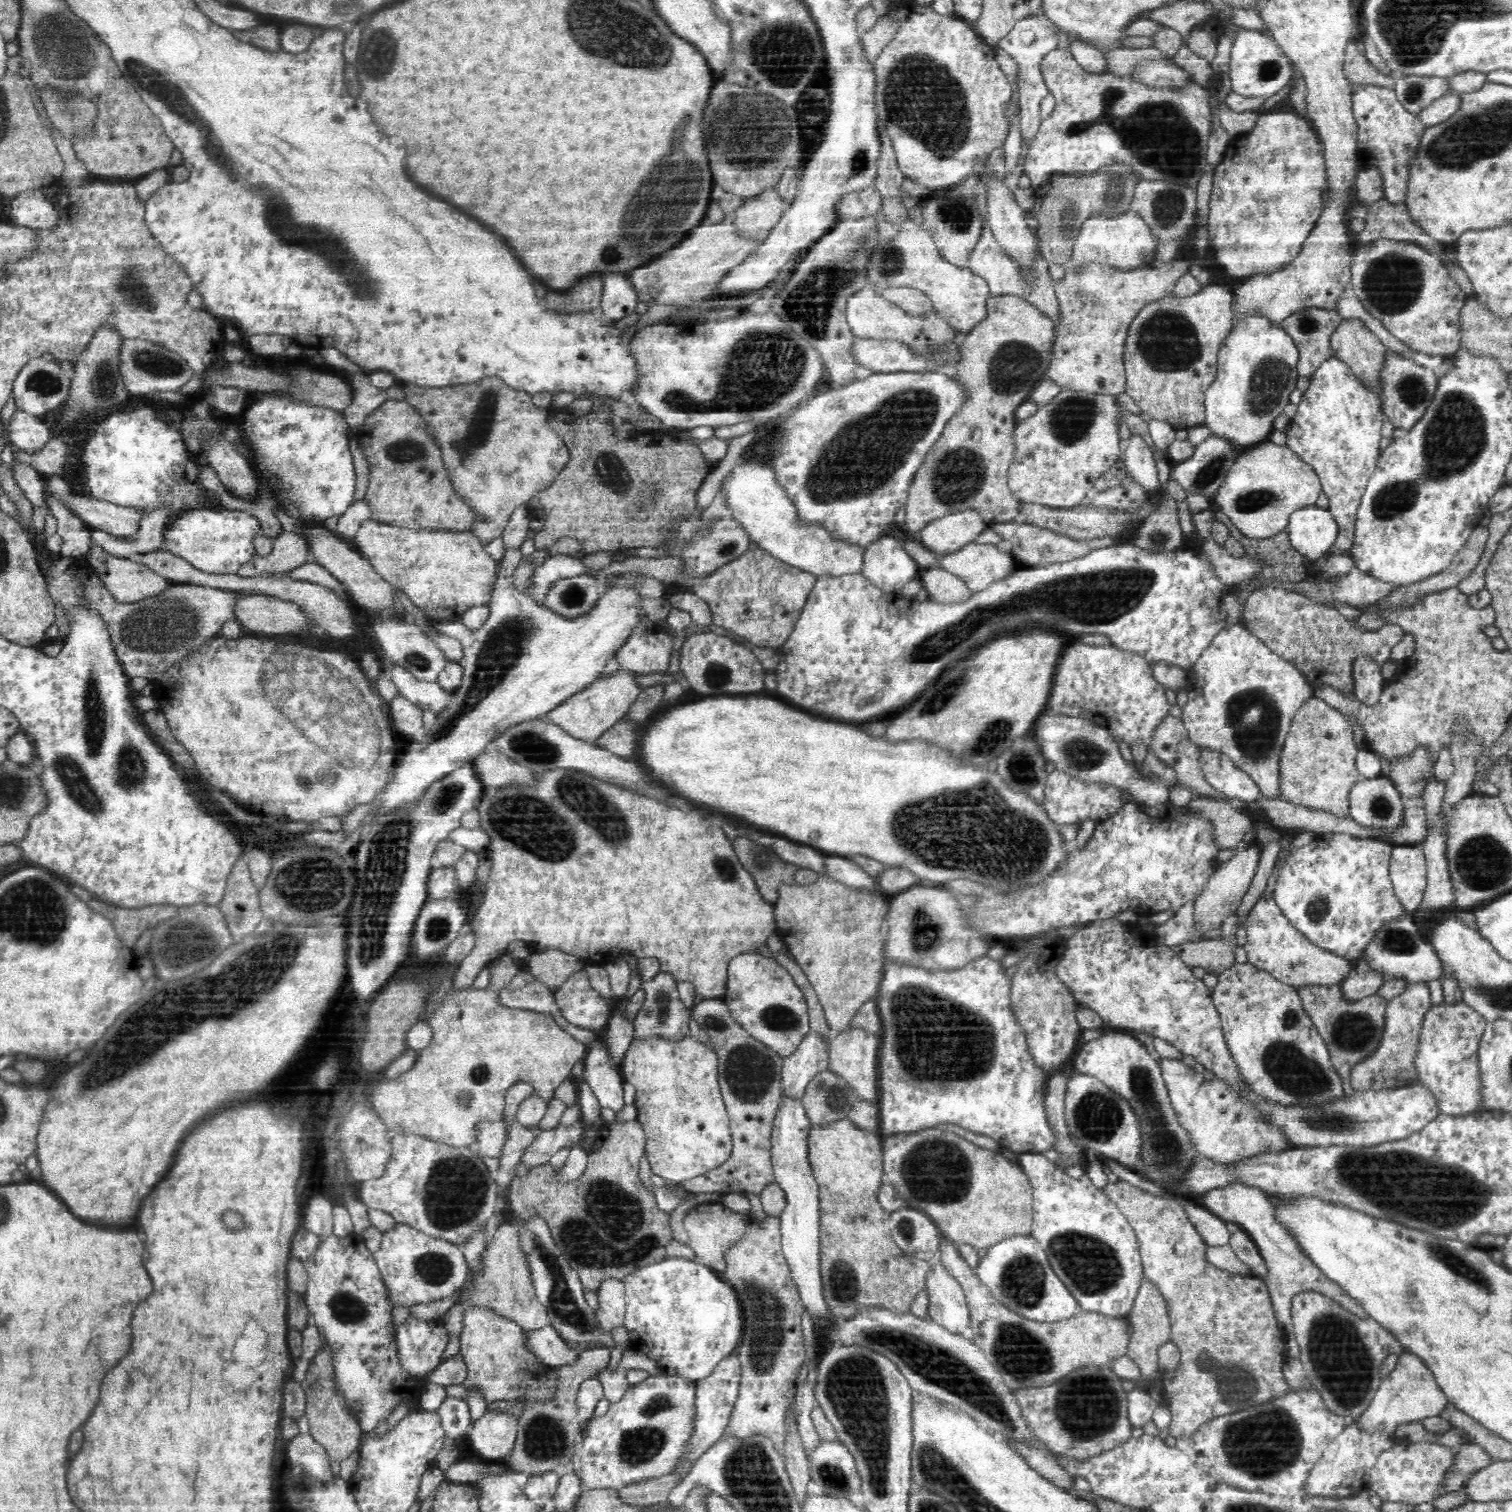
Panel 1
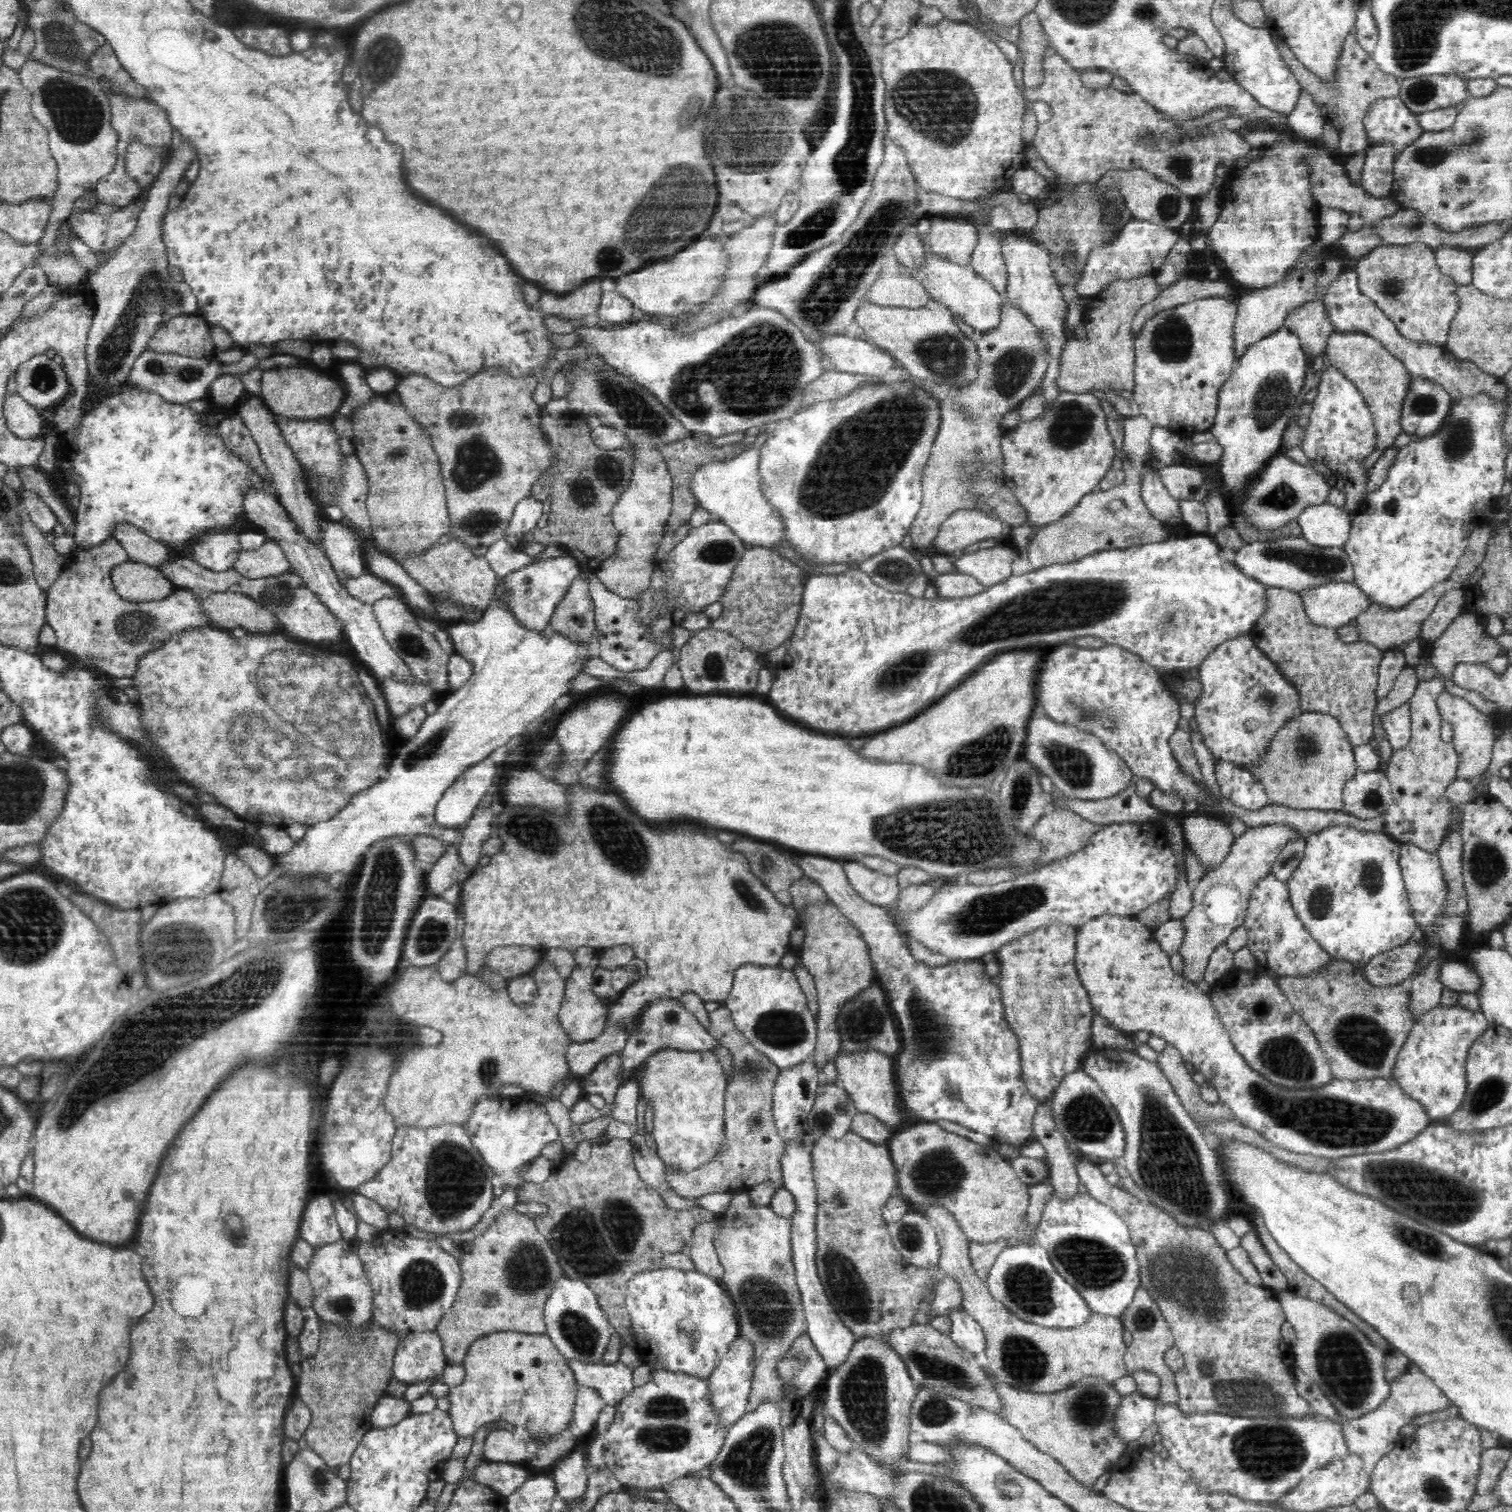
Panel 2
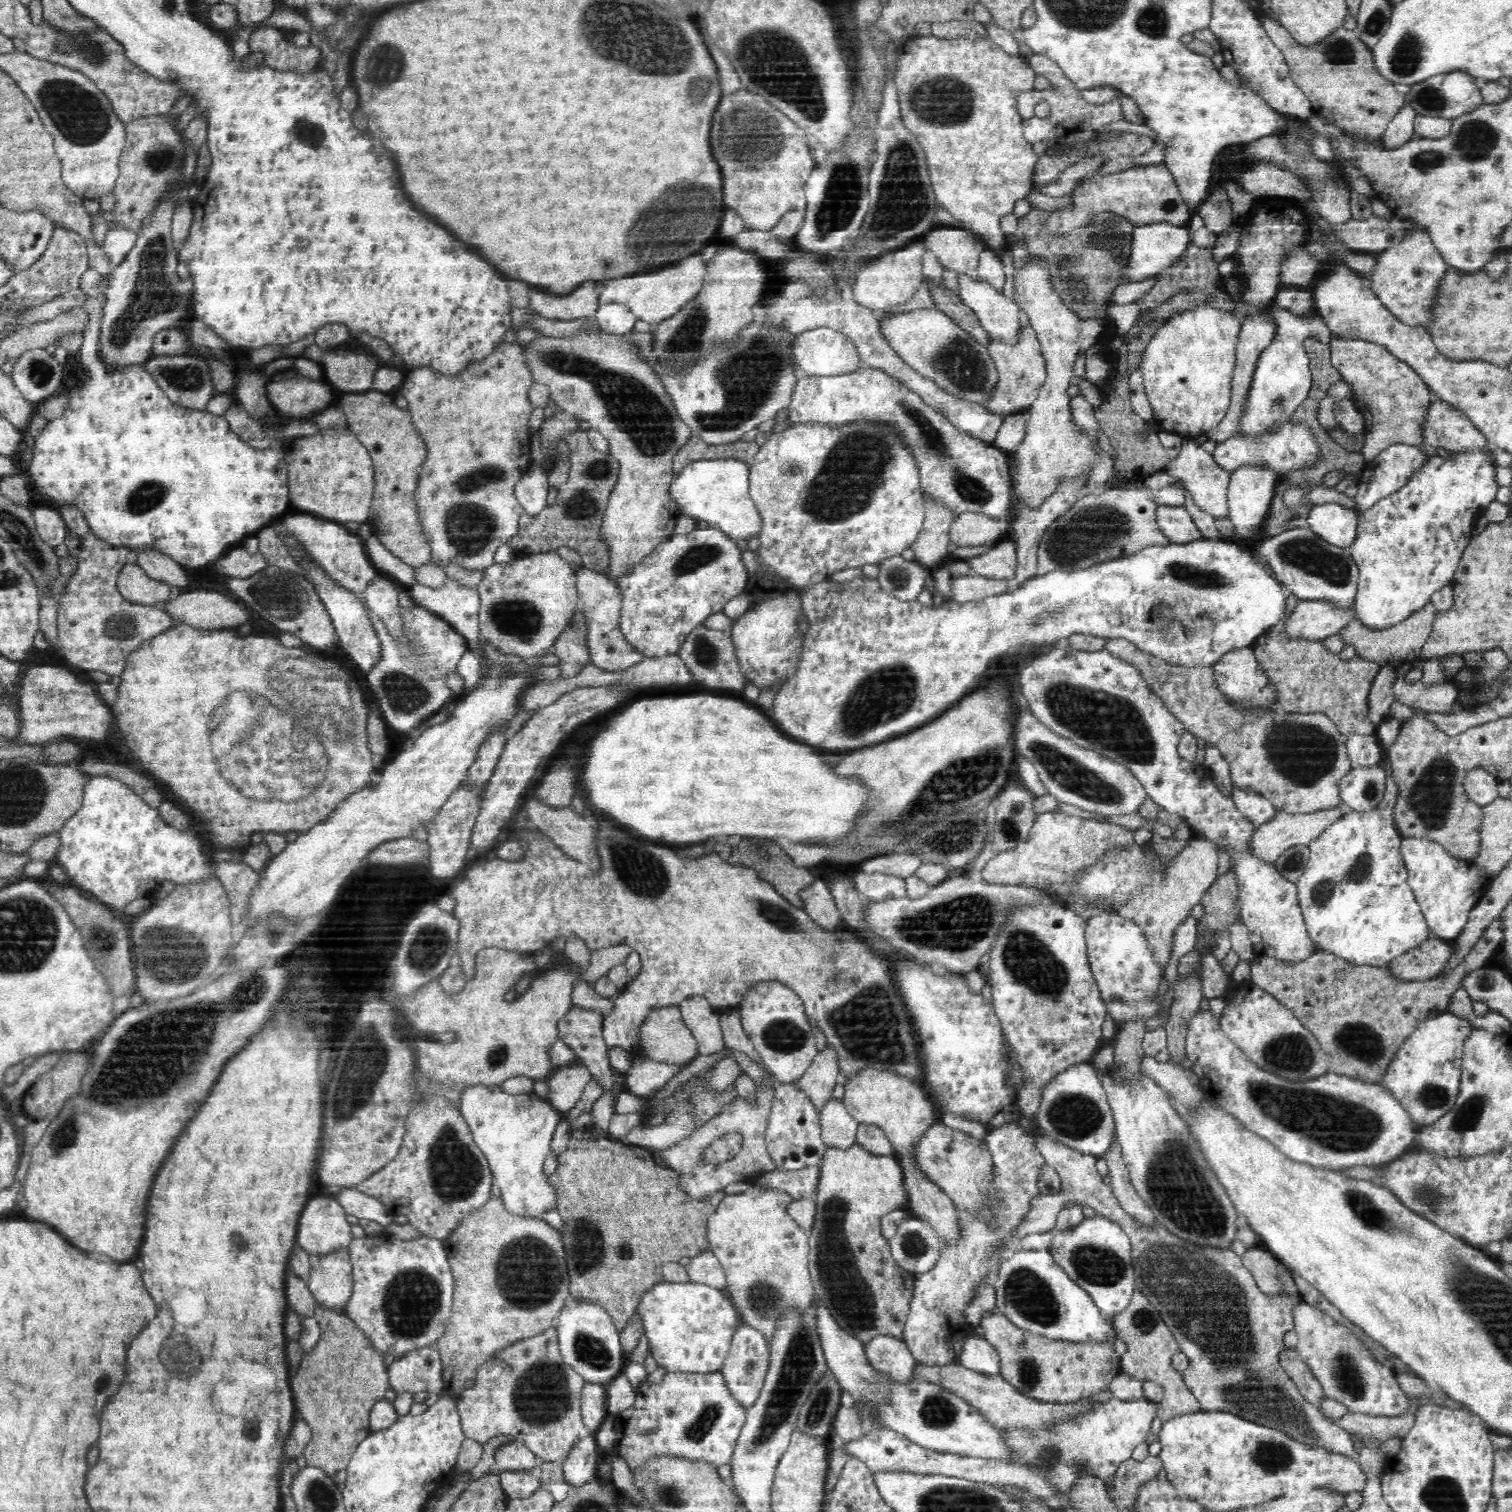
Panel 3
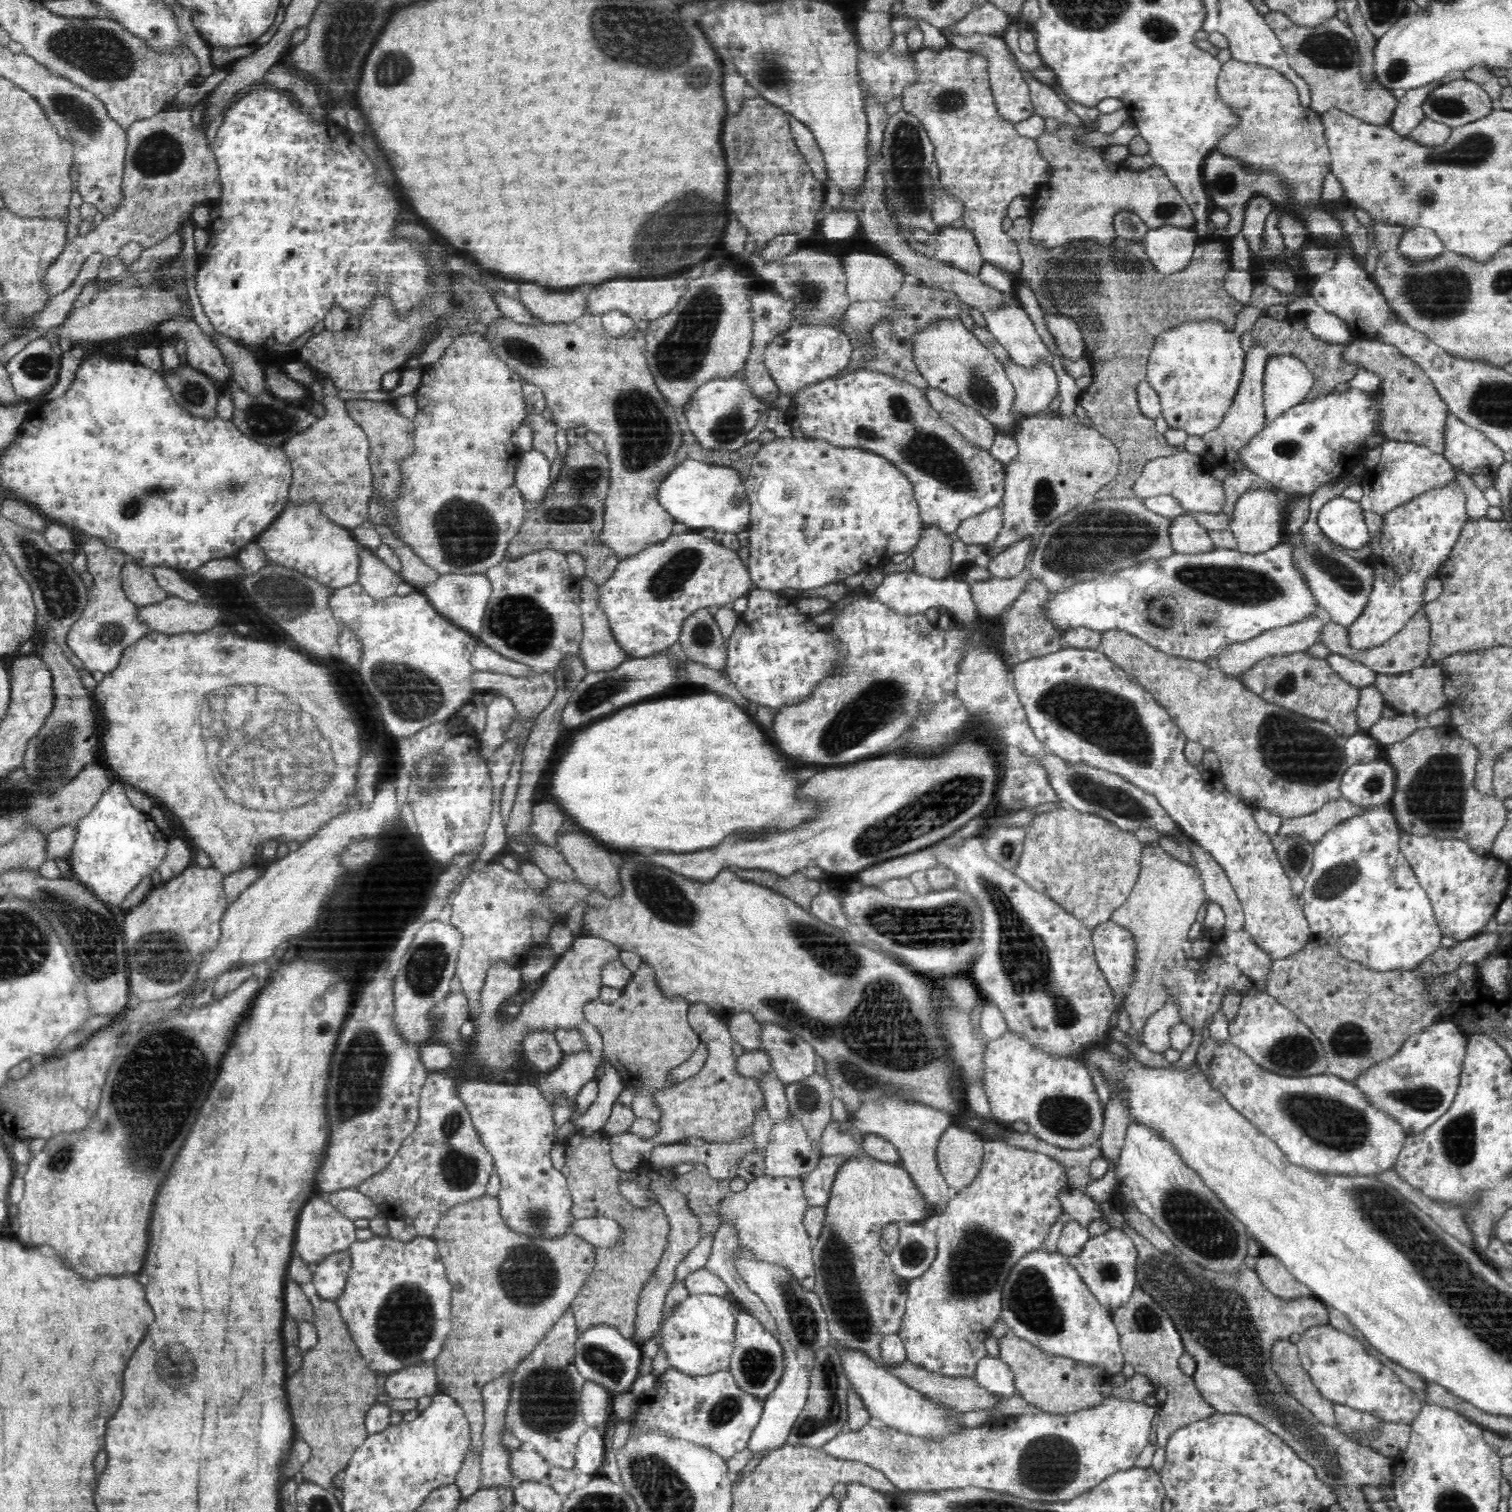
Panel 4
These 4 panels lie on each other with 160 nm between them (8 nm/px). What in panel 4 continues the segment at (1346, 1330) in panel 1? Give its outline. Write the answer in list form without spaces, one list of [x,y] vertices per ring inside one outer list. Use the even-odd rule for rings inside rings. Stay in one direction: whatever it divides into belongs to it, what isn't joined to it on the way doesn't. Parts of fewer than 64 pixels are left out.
[[[1330,1323],[1307,1328],[1295,1345],[1304,1370],[1325,1399],[1371,1412],[1389,1423],[1411,1424],[1419,1415],[1424,1404],[1413,1389],[1404,1384],[1391,1368],[1368,1354],[1353,1336],[1336,1330]]]

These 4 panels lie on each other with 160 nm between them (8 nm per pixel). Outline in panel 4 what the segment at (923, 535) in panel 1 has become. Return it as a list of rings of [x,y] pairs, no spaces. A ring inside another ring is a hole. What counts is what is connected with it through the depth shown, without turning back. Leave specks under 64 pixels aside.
[[[1003,504],[977,516],[972,516],[961,524],[952,534],[968,545],[984,544],[990,546],[1000,534],[1004,522]]]

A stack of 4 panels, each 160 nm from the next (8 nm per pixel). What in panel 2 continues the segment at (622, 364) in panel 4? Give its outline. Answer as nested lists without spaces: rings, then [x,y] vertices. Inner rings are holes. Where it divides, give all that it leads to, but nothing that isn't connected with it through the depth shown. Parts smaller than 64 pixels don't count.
[[[598,354],[588,358],[586,362],[580,359],[576,362],[578,368],[584,370],[582,378],[576,378],[572,392],[567,394],[567,399],[570,400],[570,410],[582,412],[582,414],[598,414],[599,418],[604,418],[604,426],[622,430],[628,435],[628,445],[625,450],[632,451],[632,479],[629,482],[629,488],[621,494],[621,500],[615,504],[612,510],[613,526],[620,531],[620,538],[617,545],[617,552],[604,561],[600,568],[594,573],[600,579],[600,582],[615,592],[618,596],[636,599],[646,588],[654,568],[653,560],[656,556],[658,548],[661,545],[662,538],[666,532],[666,524],[671,518],[672,503],[673,503],[673,483],[671,473],[668,470],[667,464],[663,459],[660,447],[666,443],[676,443],[692,436],[690,432],[679,420],[669,413],[669,410],[642,384],[636,384],[635,379],[630,376],[624,376],[623,373],[616,372],[613,366],[604,364]]]

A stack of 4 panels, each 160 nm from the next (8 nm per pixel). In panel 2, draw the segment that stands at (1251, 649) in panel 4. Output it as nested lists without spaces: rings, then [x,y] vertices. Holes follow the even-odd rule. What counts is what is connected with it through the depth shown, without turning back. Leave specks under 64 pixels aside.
[[[1355,581],[1324,583],[1297,593],[1303,600],[1305,615],[1317,627],[1344,627],[1370,606],[1368,597]]]

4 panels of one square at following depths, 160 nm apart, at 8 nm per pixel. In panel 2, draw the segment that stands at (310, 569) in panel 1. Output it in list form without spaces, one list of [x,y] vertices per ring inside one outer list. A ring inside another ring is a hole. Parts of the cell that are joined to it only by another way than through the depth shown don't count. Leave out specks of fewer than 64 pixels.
[[[367,570],[362,575],[351,579],[340,579],[344,588],[350,592],[356,600],[362,600],[366,604],[372,605],[376,600],[383,598],[401,598],[399,590],[390,583],[374,576]]]

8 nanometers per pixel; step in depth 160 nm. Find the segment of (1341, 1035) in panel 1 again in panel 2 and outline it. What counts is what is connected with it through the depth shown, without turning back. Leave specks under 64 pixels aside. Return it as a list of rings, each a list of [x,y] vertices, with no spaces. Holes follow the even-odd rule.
[[[1339,959],[1332,960],[1328,965],[1325,965],[1324,969],[1318,970],[1314,974],[1309,974],[1308,977],[1280,977],[1274,978],[1277,980],[1278,988],[1281,992],[1288,998],[1289,1003],[1294,1010],[1303,1018],[1307,1026],[1313,1031],[1315,1038],[1320,1043],[1322,1050],[1324,1051],[1325,1057],[1329,1062],[1329,1067],[1331,1068],[1331,1073],[1333,1078],[1338,1080],[1362,1080],[1362,1079],[1375,1079],[1375,1078],[1392,1078],[1392,1070],[1394,1069],[1394,1064],[1396,1058],[1403,1047],[1403,1044],[1408,1039],[1408,1036],[1415,1025],[1415,1021],[1411,1018],[1411,1013],[1408,1011],[1408,1002],[1410,1002],[1410,980],[1406,980],[1398,985],[1392,987],[1376,987],[1372,985],[1372,982],[1368,981],[1364,977],[1364,964],[1360,963],[1350,963],[1347,961],[1340,961]]]

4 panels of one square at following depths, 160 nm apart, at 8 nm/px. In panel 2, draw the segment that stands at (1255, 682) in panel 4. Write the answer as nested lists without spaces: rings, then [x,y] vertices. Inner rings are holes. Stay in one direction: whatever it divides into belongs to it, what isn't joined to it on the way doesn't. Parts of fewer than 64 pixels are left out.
[[[1267,586],[1266,613],[1249,635],[1252,642],[1276,663],[1280,674],[1296,687],[1296,692],[1300,695],[1299,712],[1316,711],[1332,715],[1340,723],[1341,730],[1344,730],[1353,747],[1370,742],[1373,731],[1377,730],[1377,726],[1373,724],[1373,716],[1378,702],[1378,671],[1385,652],[1368,641],[1342,641],[1338,635],[1339,628],[1317,627],[1305,615],[1303,600],[1296,591]]]

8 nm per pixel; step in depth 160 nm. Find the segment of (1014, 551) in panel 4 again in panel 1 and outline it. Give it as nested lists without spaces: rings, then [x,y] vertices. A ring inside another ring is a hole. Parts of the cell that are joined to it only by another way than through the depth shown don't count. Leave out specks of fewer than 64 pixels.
[[[972,542],[957,552],[942,555],[939,566],[964,580],[973,594],[1006,578],[1017,569],[1016,564],[1012,554],[1000,552],[996,545]]]

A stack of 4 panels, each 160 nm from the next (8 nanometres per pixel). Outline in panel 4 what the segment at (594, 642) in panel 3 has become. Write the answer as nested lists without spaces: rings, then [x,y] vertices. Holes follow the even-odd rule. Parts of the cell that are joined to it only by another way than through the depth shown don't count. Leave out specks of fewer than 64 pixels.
[[[584,576],[579,578],[579,592],[582,600],[579,602],[583,621],[583,636],[579,654],[588,672],[612,670],[620,666],[630,657],[618,645],[612,629],[609,628],[609,619],[605,612],[596,606],[598,585]]]

